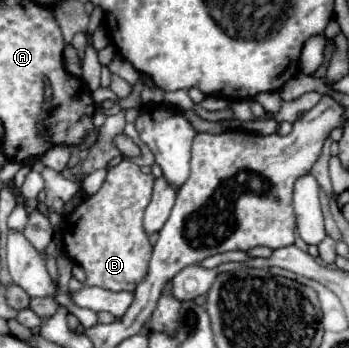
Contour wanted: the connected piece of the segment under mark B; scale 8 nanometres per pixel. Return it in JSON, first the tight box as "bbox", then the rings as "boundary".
{"bbox":[63,159,153,291],"boundary":[[[123,159],[119,165],[111,167],[107,171],[107,177],[101,185],[101,189],[85,197],[79,207],[75,207],[69,215],[65,215],[65,229],[63,229],[63,249],[71,261],[83,267],[87,279],[85,285],[97,285],[109,291],[135,291],[137,283],[145,277],[145,271],[149,267],[151,259],[151,243],[149,237],[143,229],[143,213],[145,207],[151,201],[151,191],[153,191],[153,175],[141,173],[139,165],[135,165],[129,159]]]}

